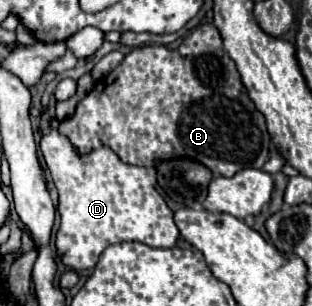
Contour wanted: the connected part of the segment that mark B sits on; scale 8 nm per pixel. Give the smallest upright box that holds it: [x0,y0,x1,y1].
[58,25,270,177]

